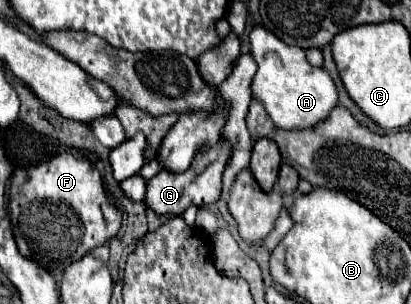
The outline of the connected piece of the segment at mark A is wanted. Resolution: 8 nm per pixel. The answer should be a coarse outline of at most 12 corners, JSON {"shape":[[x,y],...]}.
{"shape":[[255,26],[253,100],[283,130],[335,108],[329,74]]}

